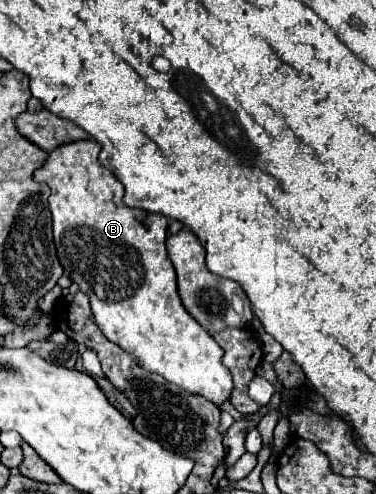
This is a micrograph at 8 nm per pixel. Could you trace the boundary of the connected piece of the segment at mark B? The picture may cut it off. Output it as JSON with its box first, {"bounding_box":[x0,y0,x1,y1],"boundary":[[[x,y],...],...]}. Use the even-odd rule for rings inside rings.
{"bounding_box":[34,139,234,407],"boundary":[[[90,139],[64,143],[50,151],[44,165],[34,173],[34,181],[46,183],[52,191],[50,213],[54,221],[54,243],[64,273],[90,297],[94,321],[112,343],[132,353],[144,369],[220,407],[224,401],[230,401],[234,389],[232,375],[222,365],[222,347],[184,311],[176,295],[176,273],[166,253],[166,217],[124,205],[122,183],[98,163],[100,149],[102,145]]]}

